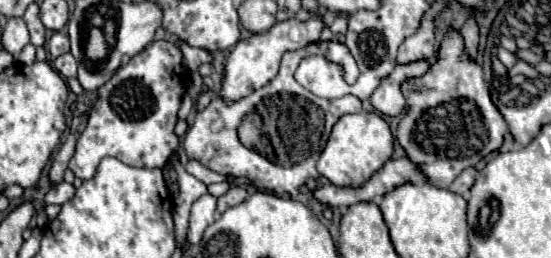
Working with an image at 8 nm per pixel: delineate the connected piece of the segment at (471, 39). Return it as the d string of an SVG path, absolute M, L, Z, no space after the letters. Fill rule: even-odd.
M472 16L462 26L460 34L464 38L464 46L466 46L464 54L466 54L466 58L468 60L476 60L476 54L478 54L478 26L476 26L476 22L474 22Z

